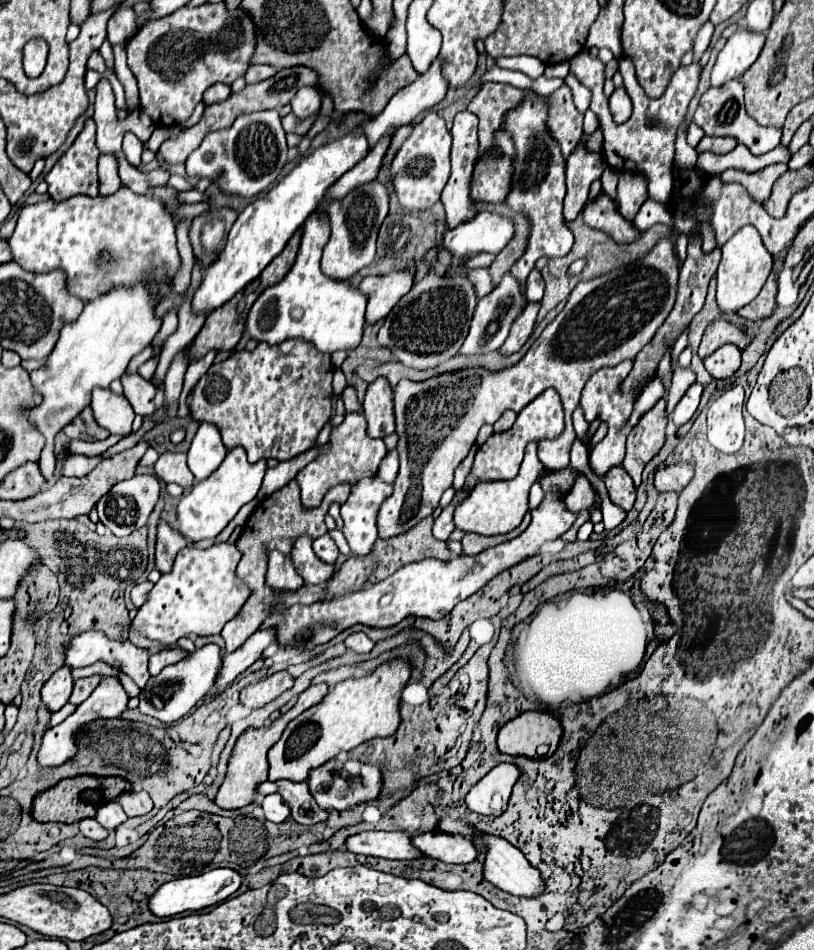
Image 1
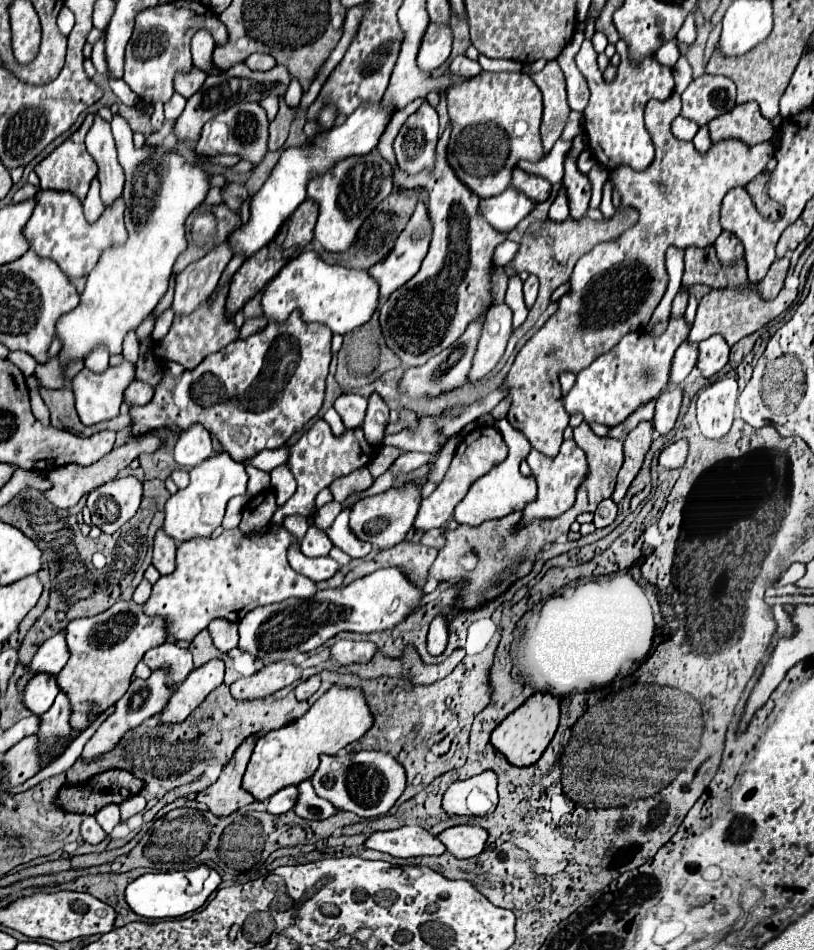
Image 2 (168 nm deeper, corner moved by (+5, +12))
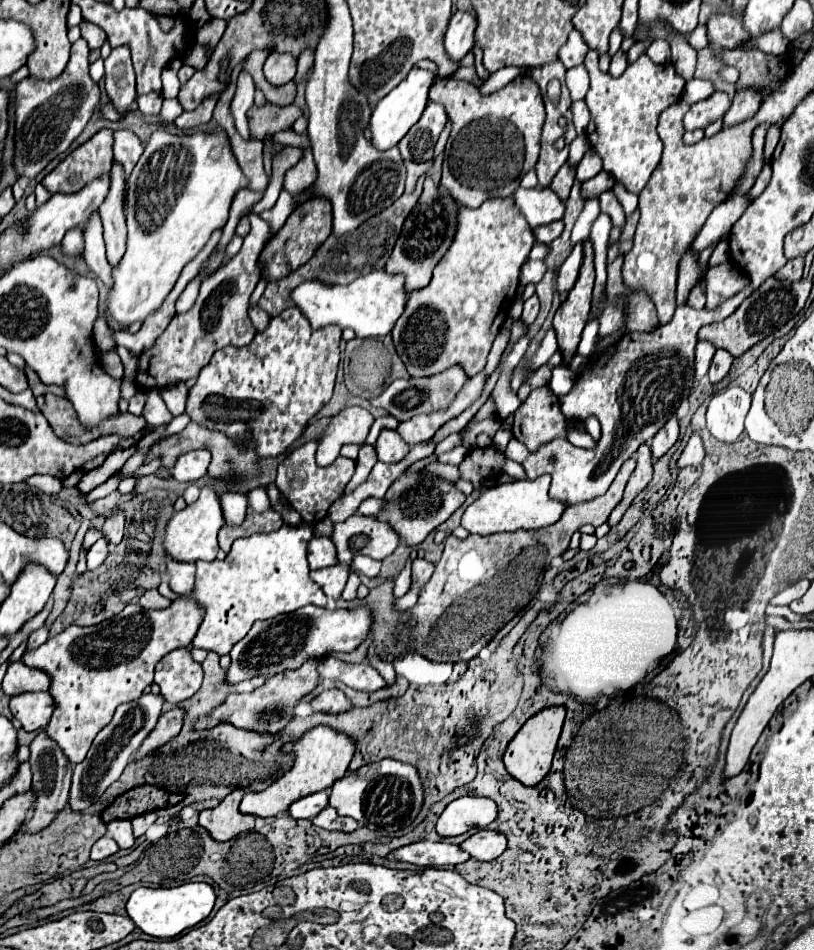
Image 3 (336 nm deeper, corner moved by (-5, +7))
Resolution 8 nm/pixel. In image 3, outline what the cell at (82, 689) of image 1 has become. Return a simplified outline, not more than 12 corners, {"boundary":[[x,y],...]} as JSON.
{"boundary":[[40,731],[30,743],[34,815],[40,831],[64,807],[74,765]]}

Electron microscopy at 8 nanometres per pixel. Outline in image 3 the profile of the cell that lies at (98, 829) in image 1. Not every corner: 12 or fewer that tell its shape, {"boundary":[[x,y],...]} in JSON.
{"boundary":[[108,835],[92,845],[90,857],[104,861],[120,847]]}

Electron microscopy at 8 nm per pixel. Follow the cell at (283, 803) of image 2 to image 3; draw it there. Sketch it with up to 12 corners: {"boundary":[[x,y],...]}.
{"boundary":[[328,791],[302,797],[288,807],[292,819],[316,817],[328,805]]}

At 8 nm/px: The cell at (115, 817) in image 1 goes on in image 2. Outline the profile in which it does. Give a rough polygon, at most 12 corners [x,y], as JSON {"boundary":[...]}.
{"boundary":[[108,804],[98,812],[98,824],[110,834],[120,822],[120,810],[116,804]]}

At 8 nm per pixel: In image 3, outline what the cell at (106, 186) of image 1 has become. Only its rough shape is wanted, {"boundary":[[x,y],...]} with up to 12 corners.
{"boundary":[[100,213],[86,223],[84,261],[112,285]]}

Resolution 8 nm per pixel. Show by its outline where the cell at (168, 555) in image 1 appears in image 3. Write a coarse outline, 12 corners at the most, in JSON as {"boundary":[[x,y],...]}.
{"boundary":[[168,559],[170,589],[188,595],[194,585],[194,563]]}

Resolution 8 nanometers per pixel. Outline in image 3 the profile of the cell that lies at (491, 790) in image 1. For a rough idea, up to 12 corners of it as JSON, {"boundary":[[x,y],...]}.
{"boundary":[[490,797],[454,799],[436,823],[442,837],[486,827],[498,817]]}

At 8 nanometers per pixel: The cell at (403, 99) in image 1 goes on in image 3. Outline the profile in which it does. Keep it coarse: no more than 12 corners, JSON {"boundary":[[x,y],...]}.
{"boundary":[[458,11],[446,29],[444,49],[460,61],[474,47],[476,19]]}

